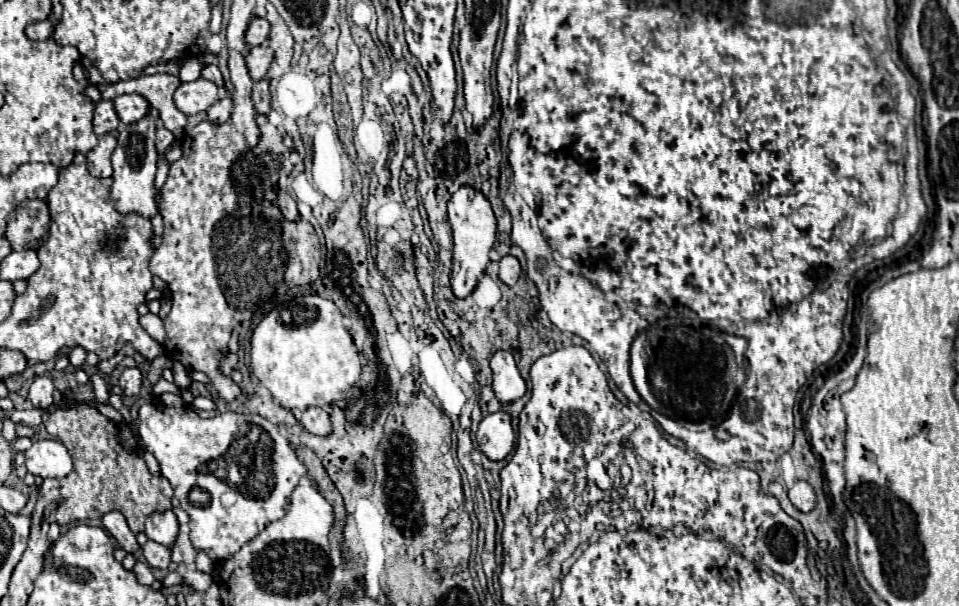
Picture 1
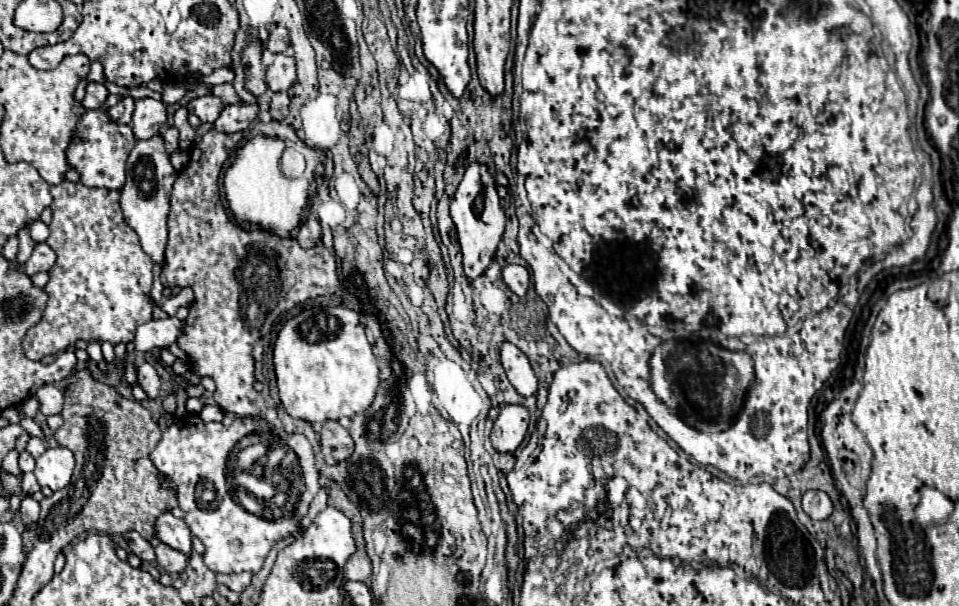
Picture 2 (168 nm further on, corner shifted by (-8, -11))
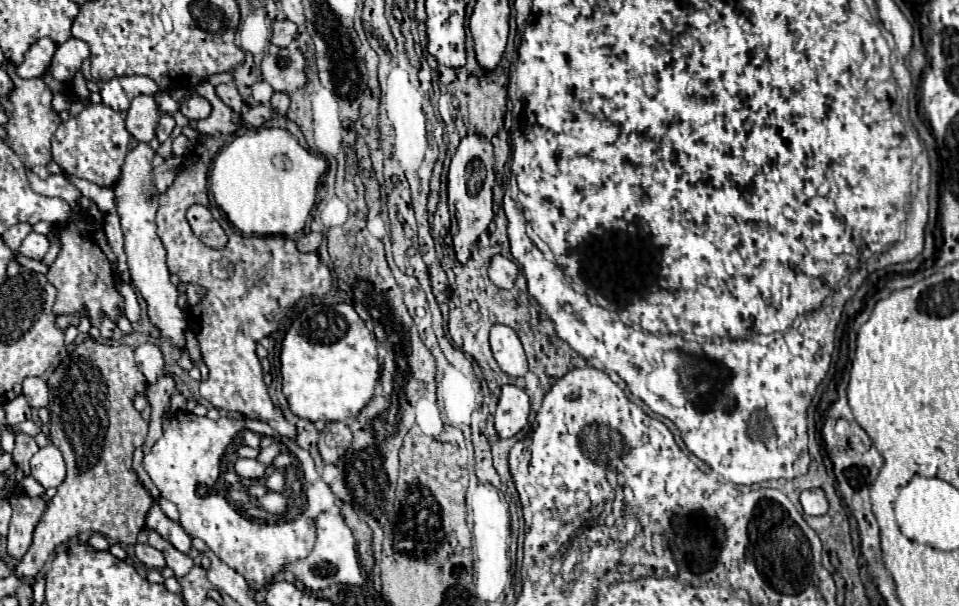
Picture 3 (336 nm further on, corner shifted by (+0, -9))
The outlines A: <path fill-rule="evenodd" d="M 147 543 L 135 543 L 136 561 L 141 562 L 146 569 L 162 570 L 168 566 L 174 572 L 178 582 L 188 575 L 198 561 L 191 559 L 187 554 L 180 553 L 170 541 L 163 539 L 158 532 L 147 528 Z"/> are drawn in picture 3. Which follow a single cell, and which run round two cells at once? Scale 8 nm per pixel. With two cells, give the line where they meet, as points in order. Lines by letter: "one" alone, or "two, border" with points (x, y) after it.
A: two, border (146, 543), (156, 548), (163, 555), (166, 565)

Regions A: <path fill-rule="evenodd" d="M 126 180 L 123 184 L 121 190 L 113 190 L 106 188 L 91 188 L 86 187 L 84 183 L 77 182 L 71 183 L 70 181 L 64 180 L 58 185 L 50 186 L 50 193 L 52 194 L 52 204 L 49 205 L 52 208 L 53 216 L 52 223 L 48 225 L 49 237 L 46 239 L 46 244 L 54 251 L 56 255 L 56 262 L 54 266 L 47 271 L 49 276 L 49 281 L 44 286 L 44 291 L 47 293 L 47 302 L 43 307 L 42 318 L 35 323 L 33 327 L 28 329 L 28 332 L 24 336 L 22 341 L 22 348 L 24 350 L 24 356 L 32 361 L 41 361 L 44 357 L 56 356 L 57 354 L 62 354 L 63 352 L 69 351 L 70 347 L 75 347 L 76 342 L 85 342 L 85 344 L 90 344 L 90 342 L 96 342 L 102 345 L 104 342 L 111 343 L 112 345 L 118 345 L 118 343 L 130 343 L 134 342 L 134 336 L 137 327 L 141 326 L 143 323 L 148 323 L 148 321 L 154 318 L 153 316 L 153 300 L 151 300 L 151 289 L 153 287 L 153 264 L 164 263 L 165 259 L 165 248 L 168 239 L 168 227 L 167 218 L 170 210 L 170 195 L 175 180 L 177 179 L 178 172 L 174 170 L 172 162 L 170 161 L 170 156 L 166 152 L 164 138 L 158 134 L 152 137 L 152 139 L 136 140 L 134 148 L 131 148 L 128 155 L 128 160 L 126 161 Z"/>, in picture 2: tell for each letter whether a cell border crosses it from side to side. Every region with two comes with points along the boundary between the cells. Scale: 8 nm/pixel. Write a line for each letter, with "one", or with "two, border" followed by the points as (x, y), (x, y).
A: two, border (119, 190), (119, 204), (123, 220), (135, 232), (141, 248), (154, 262)

